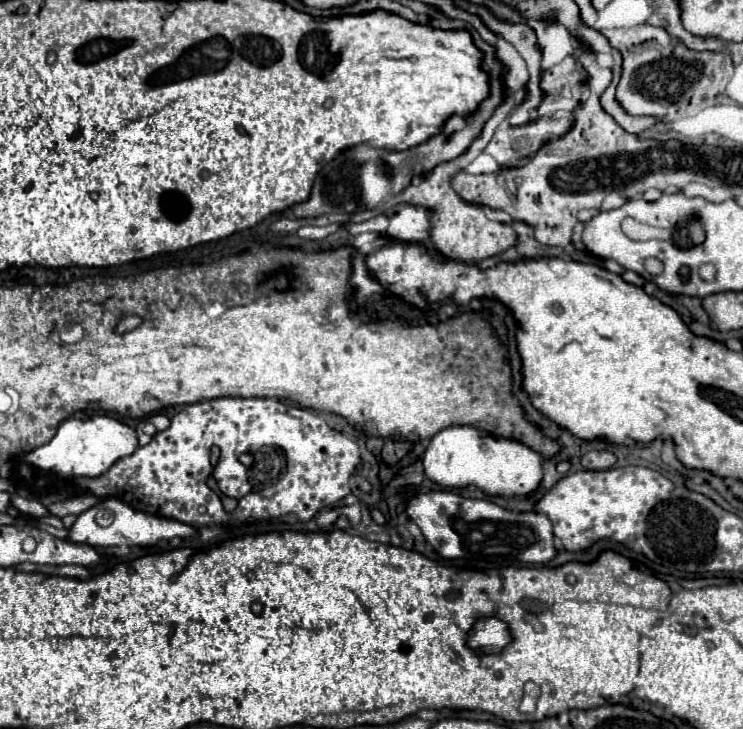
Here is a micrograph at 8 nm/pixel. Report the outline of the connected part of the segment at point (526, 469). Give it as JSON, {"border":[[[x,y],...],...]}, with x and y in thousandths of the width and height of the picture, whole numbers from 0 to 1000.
{"border":[[[606,584],[577,605],[568,628],[571,650],[599,669],[641,667],[657,680],[713,680],[729,661],[729,628],[711,612],[649,595],[638,584]]]}

